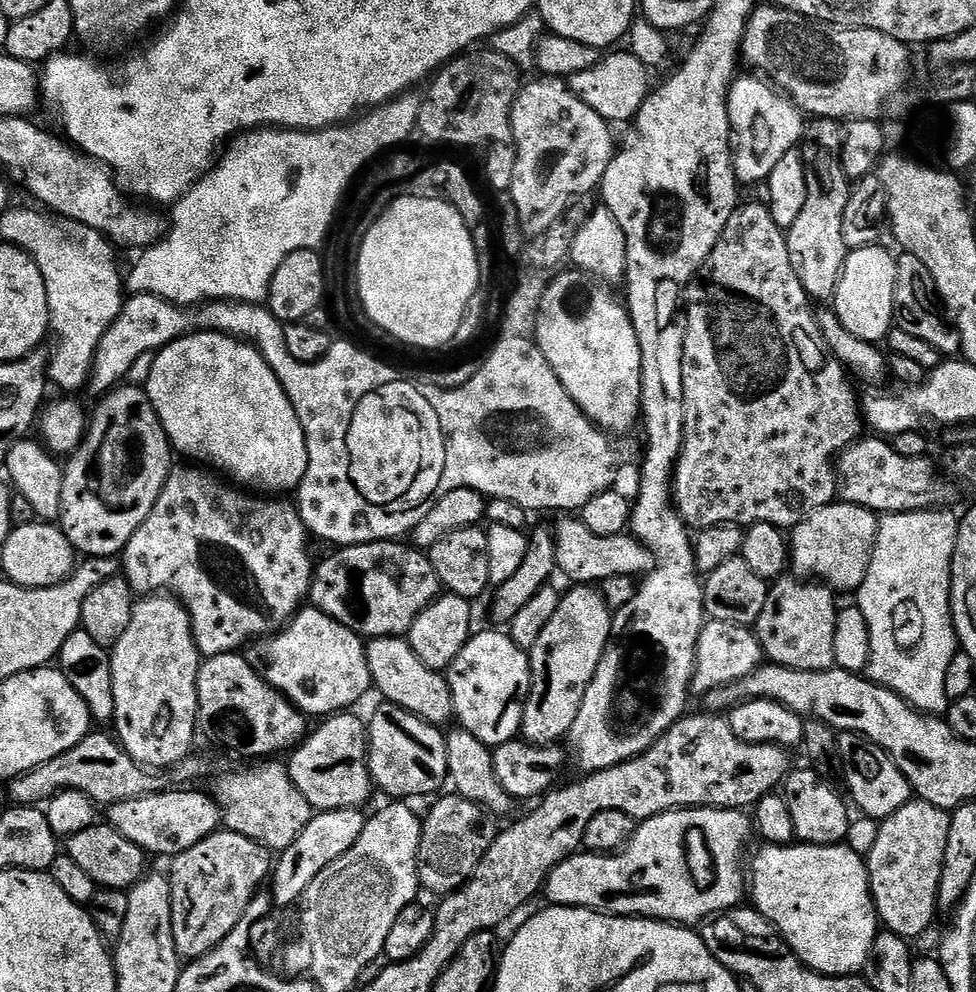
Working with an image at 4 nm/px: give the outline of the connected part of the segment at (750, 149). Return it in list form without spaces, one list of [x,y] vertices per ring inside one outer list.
[[[755,75],[742,76],[730,89],[730,111],[732,168],[736,172],[737,181],[744,185],[756,184],[759,180],[760,183],[767,181],[774,166],[778,166],[778,161],[782,159],[782,154],[793,151],[801,143],[806,120],[787,95],[773,87],[767,79]]]

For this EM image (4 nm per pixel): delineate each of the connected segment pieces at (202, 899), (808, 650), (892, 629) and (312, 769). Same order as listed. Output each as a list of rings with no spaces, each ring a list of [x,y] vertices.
[[[218,830],[198,846],[171,857],[170,894],[174,946],[181,961],[191,962],[214,950],[238,926],[250,902],[274,871],[274,856],[257,840]]]
[[[785,574],[768,589],[766,606],[754,625],[760,649],[771,663],[790,670],[821,672],[836,667],[834,634],[838,615],[837,593],[823,582]]]
[[[929,510],[881,515],[866,578],[854,593],[855,607],[859,608],[862,618],[866,618],[870,630],[867,679],[898,693],[913,708],[929,714],[948,711],[946,669],[958,651],[956,628],[952,624],[952,559],[960,526],[954,513],[952,510]]]
[[[345,710],[321,719],[317,723],[320,725],[317,728],[315,725],[310,735],[287,757],[286,767],[294,786],[298,786],[302,798],[306,798],[314,810],[363,809],[364,803],[374,793],[372,775],[368,769],[368,726],[354,713]]]

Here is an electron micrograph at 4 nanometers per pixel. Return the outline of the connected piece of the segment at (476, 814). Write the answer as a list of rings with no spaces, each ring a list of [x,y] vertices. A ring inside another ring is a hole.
[[[441,795],[436,805],[425,815],[420,830],[420,849],[416,859],[416,874],[421,889],[447,894],[464,887],[472,877],[478,862],[490,850],[498,831],[493,813],[466,798]],[[441,799],[441,800],[440,800]],[[440,800],[440,801],[439,801]],[[493,820],[493,821],[492,821]]]

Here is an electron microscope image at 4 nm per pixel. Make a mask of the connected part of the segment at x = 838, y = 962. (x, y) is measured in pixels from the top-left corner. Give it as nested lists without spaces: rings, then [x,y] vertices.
[[[793,842],[783,846],[779,844],[769,844],[761,847],[761,852],[750,860],[750,900],[757,912],[761,912],[766,919],[772,922],[772,925],[779,932],[789,946],[792,947],[792,953],[805,964],[807,968],[813,968],[815,972],[821,972],[824,976],[854,976],[863,973],[868,967],[868,955],[874,946],[878,935],[878,917],[876,915],[876,904],[872,901],[872,887],[868,877],[868,866],[865,857],[854,854],[844,844],[802,844]]]

